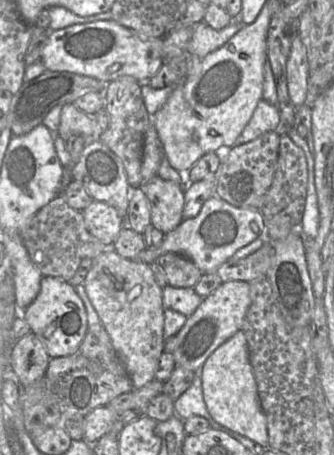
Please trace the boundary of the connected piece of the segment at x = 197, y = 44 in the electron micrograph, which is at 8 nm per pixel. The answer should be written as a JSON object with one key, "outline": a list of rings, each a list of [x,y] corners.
{"outline":[[[238,19],[226,27],[216,30],[206,24],[204,21],[196,23],[193,35],[187,45],[187,54],[195,54],[204,58],[207,54],[223,46],[230,38],[244,26]]]}

